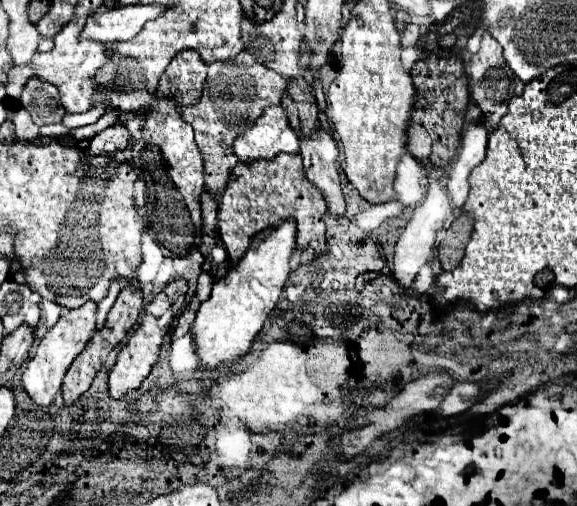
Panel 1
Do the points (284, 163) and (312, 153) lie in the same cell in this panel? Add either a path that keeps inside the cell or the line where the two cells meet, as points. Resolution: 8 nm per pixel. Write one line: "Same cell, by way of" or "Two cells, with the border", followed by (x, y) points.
Two cells, with the border (300, 153), (305, 174), (323, 193), (328, 209)

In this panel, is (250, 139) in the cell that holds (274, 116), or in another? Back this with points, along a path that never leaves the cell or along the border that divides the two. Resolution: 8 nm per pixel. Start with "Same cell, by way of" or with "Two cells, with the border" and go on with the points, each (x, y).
Same cell, by way of (274, 132)

